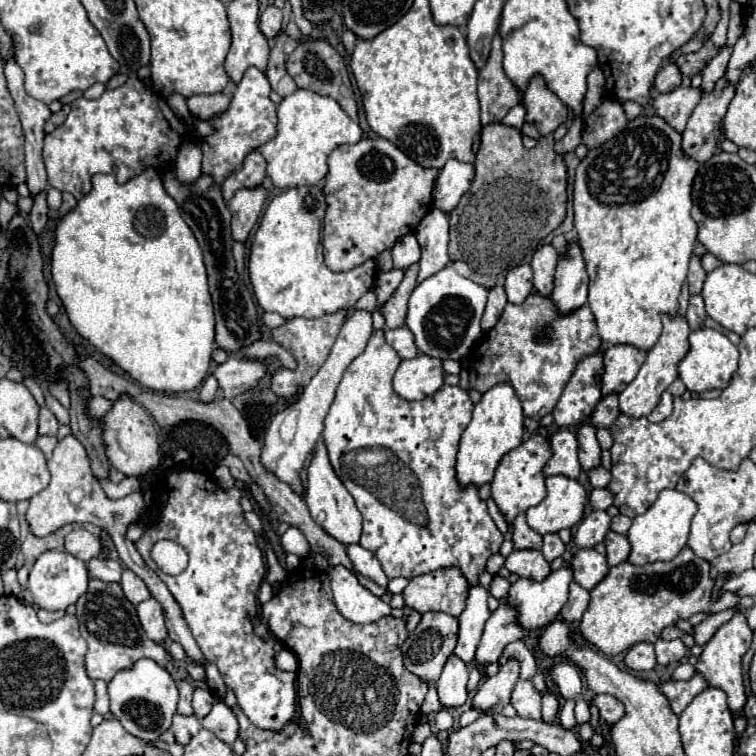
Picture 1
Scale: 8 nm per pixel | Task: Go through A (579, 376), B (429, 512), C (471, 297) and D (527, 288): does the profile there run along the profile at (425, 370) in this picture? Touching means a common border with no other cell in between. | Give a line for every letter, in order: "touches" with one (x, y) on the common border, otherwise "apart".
A: apart
B: touches (402, 397)
C: touches (431, 356)
D: apart

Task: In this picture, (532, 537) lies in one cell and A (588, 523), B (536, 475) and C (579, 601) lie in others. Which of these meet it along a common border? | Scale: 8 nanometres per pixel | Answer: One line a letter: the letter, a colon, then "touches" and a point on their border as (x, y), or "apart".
A: apart
B: touches (514, 521)
C: apart

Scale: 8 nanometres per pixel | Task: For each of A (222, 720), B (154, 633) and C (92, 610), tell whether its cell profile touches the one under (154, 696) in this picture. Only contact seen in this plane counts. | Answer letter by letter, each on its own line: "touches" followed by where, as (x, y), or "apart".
A: apart
B: apart
C: touches (136, 661)

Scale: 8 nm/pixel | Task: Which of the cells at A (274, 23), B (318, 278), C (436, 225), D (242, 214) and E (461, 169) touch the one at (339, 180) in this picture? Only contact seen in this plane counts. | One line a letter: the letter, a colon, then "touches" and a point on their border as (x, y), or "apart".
A: apart
B: touches (322, 245)
C: touches (422, 219)
D: apart
E: touches (433, 188)

